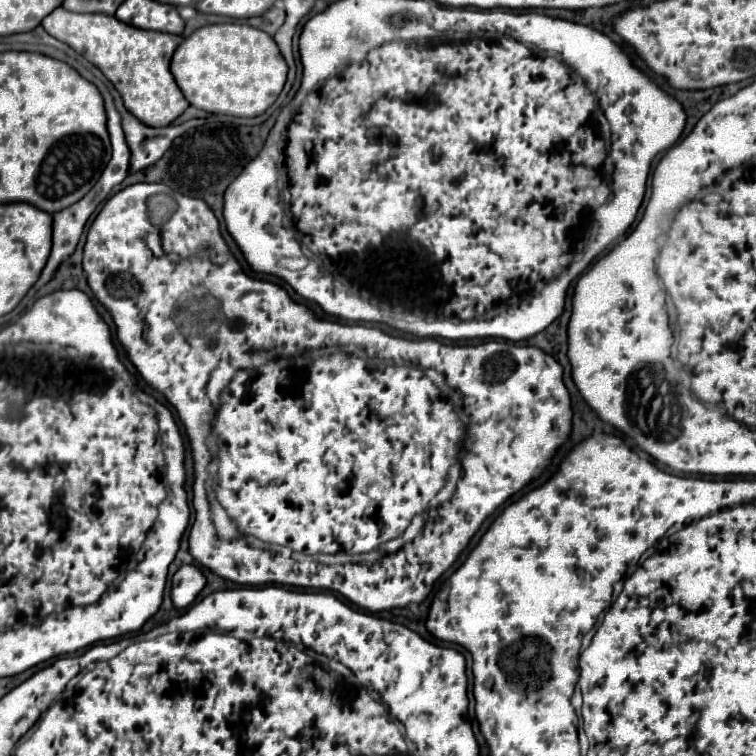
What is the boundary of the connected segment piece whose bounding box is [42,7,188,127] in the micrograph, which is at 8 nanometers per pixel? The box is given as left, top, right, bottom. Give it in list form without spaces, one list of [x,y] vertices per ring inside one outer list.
[[[62,7],[44,17],[42,27],[52,37],[70,45],[76,53],[84,55],[92,65],[96,65],[122,95],[124,107],[144,125],[166,127],[188,107],[188,101],[170,73],[170,59],[182,37],[158,31],[142,31],[118,21],[116,17],[98,13],[70,13]]]

